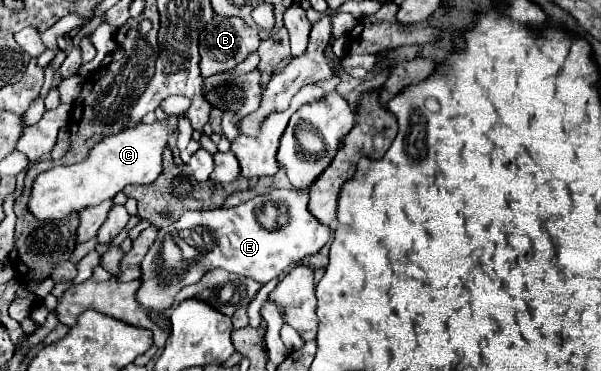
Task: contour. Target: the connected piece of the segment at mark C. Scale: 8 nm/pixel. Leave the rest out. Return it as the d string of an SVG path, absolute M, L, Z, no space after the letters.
M169 116L153 124L135 124L123 128L119 134L103 138L93 146L89 156L81 164L73 166L55 166L47 172L41 172L35 178L29 210L39 220L61 220L71 212L79 212L85 206L101 204L107 198L113 198L127 184L149 184L161 174L161 154L169 144L171 136L179 136L177 128L171 128Z

